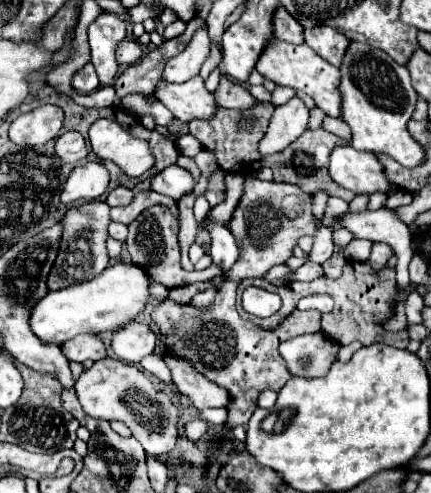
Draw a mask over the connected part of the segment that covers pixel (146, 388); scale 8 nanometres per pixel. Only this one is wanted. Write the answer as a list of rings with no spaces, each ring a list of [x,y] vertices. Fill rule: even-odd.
[[[111,357],[99,359],[81,373],[75,383],[75,391],[87,415],[107,421],[123,421],[149,455],[163,455],[173,449],[177,441],[179,409],[175,407],[171,397],[165,391],[159,391],[153,381],[135,365]]]

